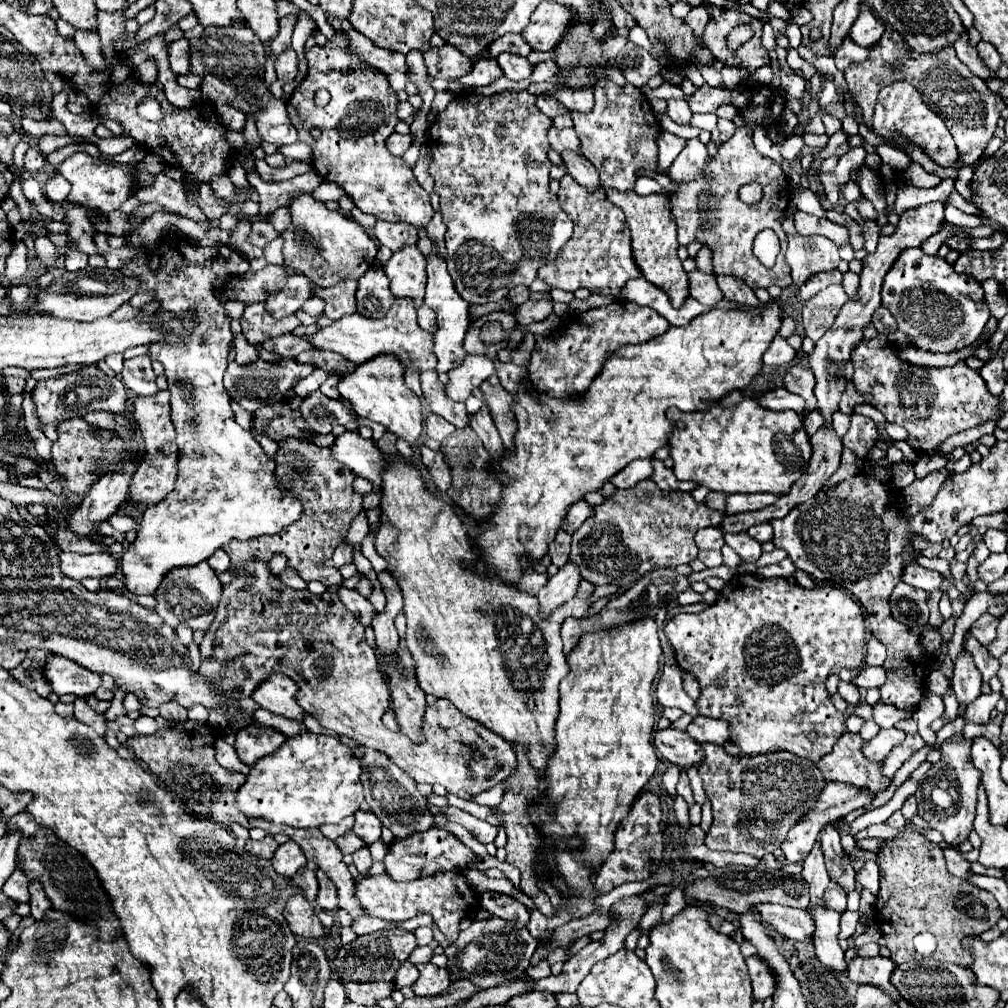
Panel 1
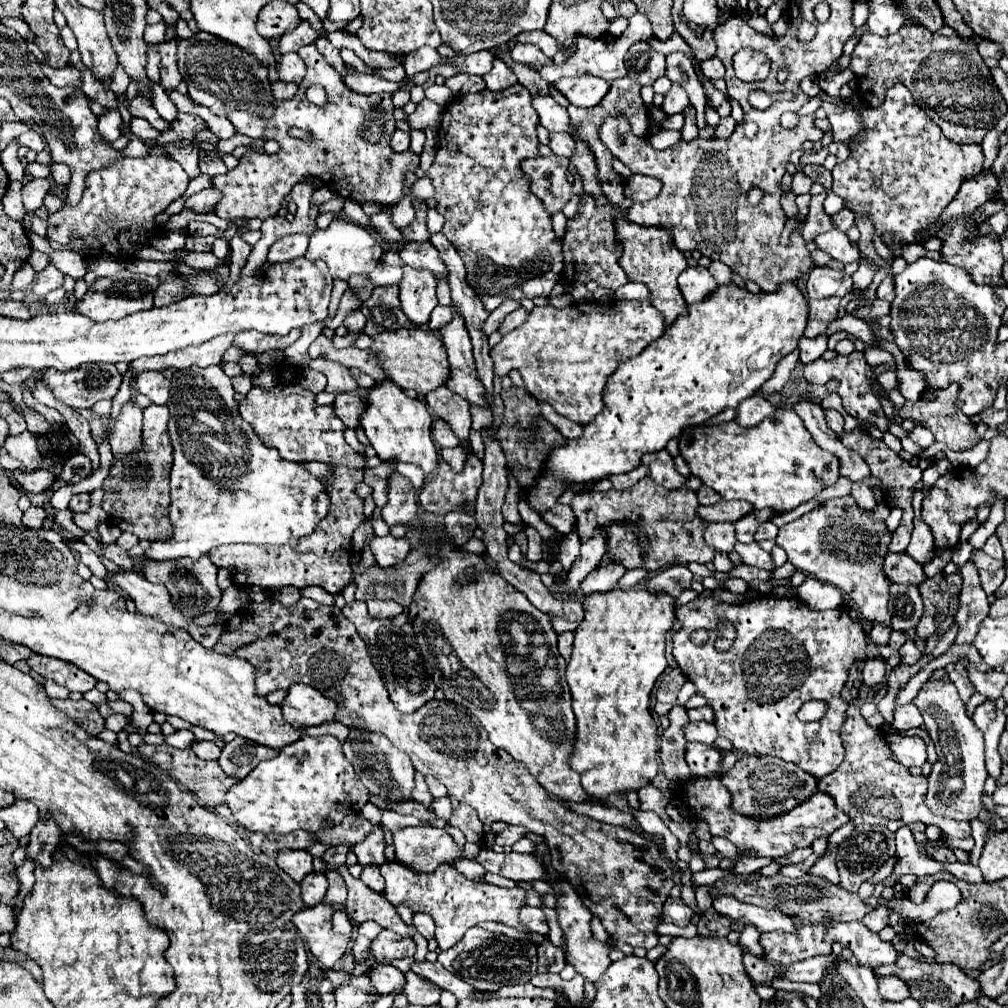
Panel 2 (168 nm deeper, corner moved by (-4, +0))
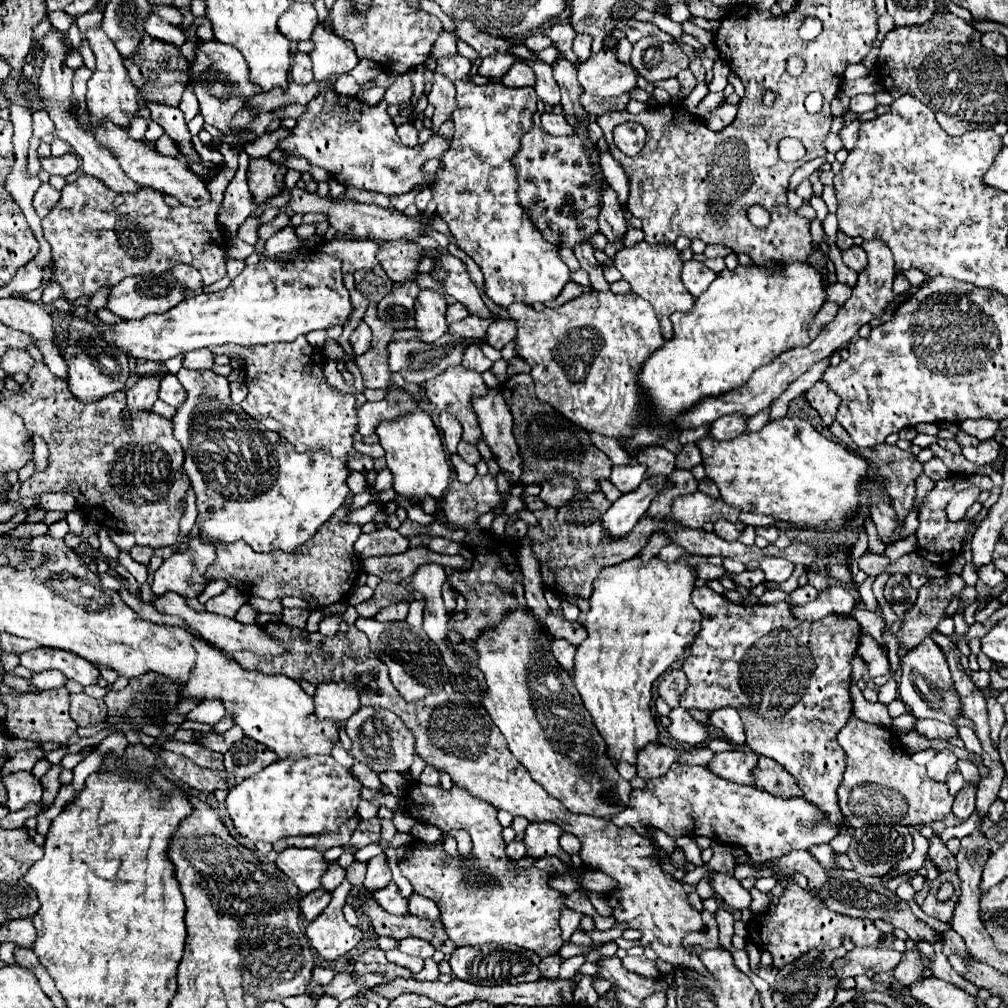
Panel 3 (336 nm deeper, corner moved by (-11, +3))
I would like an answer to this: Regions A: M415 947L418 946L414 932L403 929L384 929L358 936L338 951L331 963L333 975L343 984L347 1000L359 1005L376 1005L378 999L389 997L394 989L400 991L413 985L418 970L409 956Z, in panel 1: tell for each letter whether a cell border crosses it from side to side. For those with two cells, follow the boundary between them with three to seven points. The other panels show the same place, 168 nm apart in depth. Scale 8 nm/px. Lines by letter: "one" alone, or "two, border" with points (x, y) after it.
A: two, border (408, 960), (405, 960), (393, 972), (391, 985), (394, 988)

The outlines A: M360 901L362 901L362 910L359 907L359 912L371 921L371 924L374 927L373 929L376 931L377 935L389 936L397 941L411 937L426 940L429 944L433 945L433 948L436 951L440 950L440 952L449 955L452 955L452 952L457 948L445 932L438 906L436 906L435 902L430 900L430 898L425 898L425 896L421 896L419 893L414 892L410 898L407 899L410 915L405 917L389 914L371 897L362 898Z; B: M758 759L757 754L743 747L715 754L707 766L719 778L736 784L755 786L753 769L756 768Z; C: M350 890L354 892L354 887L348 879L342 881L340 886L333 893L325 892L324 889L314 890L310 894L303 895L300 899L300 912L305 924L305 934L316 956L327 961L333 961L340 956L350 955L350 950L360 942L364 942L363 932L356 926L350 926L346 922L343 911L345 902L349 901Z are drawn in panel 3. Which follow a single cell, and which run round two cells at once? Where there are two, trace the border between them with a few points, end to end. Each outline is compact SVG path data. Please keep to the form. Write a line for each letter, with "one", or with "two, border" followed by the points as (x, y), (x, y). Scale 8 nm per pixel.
A: two, border (410, 915), (413, 914), (428, 919), (440, 919)
B: one
C: two, border (331, 893), (330, 900), (324, 909), (314, 919), (305, 924)

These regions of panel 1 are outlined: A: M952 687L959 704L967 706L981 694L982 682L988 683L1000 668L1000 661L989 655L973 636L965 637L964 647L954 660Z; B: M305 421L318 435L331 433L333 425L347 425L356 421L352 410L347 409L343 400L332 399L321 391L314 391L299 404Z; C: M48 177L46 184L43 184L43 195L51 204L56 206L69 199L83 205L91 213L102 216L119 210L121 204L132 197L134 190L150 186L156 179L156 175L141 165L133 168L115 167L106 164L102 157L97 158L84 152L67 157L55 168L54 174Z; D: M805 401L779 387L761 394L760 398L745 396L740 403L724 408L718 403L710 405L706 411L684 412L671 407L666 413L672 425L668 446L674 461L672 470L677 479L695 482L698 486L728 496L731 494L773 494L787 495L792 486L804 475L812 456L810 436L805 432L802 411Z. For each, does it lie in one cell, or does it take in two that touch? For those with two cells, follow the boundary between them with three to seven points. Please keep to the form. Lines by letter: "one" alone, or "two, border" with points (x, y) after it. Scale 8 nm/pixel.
A: two, border (965, 645), (981, 675), (982, 681)
B: one
C: two, border (55, 170), (58, 170), (70, 183), (71, 188), (67, 196), (68, 198)
D: two, border (757, 399), (758, 404), (762, 408), (776, 411), (792, 409), (801, 414)

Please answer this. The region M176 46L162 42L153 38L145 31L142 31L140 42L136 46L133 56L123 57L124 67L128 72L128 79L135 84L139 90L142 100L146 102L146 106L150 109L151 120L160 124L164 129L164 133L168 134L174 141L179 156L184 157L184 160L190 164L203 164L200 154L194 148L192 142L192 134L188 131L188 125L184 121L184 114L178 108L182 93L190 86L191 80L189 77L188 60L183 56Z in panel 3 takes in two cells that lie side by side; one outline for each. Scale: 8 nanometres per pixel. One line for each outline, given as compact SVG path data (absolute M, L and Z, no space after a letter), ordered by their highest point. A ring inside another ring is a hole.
M142 31L140 42L136 46L133 56L123 57L124 67L128 72L128 79L139 90L142 100L146 103L164 104L170 107L178 107L182 93L190 86L188 60L176 46L153 38Z
M147 103L146 106L150 109L151 120L160 124L164 133L174 141L179 156L184 157L189 165L203 164L200 154L194 148L193 136L188 131L182 110L164 104Z

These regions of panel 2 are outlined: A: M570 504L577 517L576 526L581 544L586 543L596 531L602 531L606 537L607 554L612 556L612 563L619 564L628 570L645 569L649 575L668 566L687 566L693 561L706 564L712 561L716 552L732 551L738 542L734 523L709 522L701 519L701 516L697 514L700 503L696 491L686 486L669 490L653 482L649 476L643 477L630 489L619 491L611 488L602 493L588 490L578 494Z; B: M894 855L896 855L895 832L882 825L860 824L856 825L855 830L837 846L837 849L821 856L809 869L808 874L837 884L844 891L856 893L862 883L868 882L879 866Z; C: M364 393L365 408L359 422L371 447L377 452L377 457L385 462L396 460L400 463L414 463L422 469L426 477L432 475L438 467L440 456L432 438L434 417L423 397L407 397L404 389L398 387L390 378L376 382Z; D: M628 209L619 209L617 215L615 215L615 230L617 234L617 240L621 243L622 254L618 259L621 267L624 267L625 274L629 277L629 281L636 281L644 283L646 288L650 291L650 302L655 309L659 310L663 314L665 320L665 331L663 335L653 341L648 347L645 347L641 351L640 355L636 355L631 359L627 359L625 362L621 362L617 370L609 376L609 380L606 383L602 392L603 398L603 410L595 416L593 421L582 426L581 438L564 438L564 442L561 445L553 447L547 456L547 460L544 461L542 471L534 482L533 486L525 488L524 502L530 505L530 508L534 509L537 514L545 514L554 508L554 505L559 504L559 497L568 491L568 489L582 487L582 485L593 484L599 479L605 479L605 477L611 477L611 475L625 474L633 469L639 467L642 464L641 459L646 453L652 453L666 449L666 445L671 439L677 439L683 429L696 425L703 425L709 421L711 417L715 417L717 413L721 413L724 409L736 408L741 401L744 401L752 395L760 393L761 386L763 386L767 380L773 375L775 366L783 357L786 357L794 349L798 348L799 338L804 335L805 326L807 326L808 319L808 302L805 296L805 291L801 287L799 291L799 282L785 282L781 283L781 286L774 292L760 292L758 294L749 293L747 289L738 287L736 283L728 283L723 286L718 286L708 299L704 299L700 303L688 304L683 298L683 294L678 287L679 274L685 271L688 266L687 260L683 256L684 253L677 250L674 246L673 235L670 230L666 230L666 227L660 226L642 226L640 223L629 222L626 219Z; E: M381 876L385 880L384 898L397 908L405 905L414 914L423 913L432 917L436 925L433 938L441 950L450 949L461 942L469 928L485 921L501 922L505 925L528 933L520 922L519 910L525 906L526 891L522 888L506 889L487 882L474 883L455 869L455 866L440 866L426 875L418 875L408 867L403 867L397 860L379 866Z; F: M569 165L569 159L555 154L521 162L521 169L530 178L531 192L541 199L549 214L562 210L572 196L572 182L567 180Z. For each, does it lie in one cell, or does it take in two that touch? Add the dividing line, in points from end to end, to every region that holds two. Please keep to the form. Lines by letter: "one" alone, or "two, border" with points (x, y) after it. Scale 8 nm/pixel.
A: two, border (710, 522), (705, 528), (703, 539), (716, 551)
B: two, border (837, 849), (835, 865), (840, 876), (838, 884)
C: one
D: two, border (688, 304), (687, 310), (666, 326)
E: one
F: one

